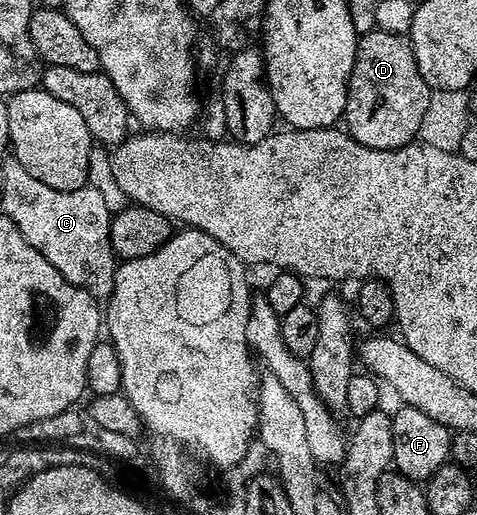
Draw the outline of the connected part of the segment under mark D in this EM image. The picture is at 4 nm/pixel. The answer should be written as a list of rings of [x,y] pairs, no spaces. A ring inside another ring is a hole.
[[[372,30],[356,44],[343,125],[347,134],[358,140],[358,144],[366,144],[366,148],[397,150],[417,137],[432,91],[426,80],[422,80],[422,72],[418,72],[411,37]]]

